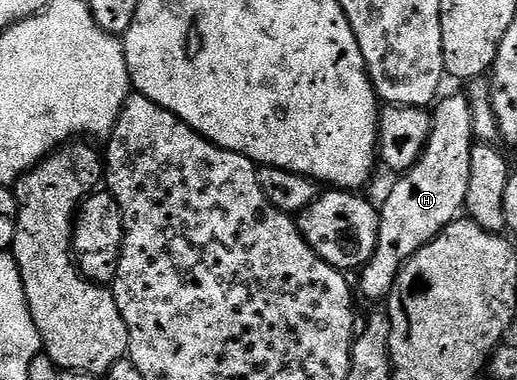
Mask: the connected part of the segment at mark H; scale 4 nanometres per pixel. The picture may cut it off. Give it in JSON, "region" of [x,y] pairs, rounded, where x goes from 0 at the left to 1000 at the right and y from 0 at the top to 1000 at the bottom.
{"region":[[[859,253],[855,263],[839,279],[834,297],[834,353],[826,368],[822,397],[814,408],[814,418],[799,437],[791,453],[778,458],[770,468],[772,476],[749,508],[749,521],[743,524],[741,539],[733,550],[733,626],[729,629],[729,650],[721,661],[721,671],[714,682],[714,692],[702,700],[698,716],[692,721],[694,750],[691,739],[691,761],[704,771],[710,782],[735,782],[747,787],[756,776],[756,758],[764,753],[768,724],[779,711],[781,697],[807,671],[807,661],[814,661],[814,650],[822,650],[841,626],[847,613],[853,613],[861,597],[868,597],[884,574],[897,558],[899,550],[899,513],[907,513],[907,408],[911,405],[911,384],[921,368],[919,347],[915,345],[915,303],[911,300],[911,268],[901,253],[896,255],[865,255]]]}

